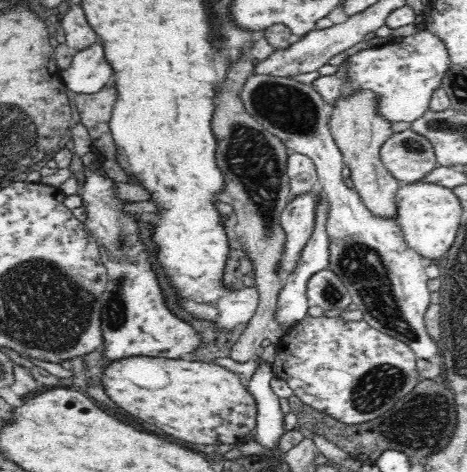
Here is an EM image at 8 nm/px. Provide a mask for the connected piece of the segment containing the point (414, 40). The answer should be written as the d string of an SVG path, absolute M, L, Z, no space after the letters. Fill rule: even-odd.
M420 30L396 39L381 47L363 49L348 56L332 75L320 75L312 86L330 106L335 100L346 99L360 90L378 95L378 115L393 122L413 123L428 109L433 93L441 87L446 71L451 65L449 52L443 40L429 30Z

